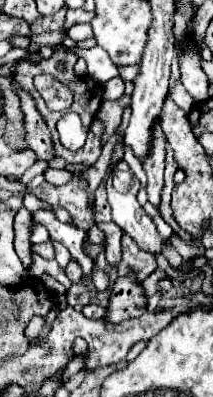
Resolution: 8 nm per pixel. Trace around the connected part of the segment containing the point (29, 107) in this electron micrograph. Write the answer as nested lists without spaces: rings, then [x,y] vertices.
[[[17,90],[17,96],[21,98],[21,110],[23,110],[23,126],[25,126],[25,142],[27,146],[37,154],[39,160],[53,160],[55,158],[55,148],[53,148],[53,138],[51,132],[35,108],[35,100],[27,90]]]

